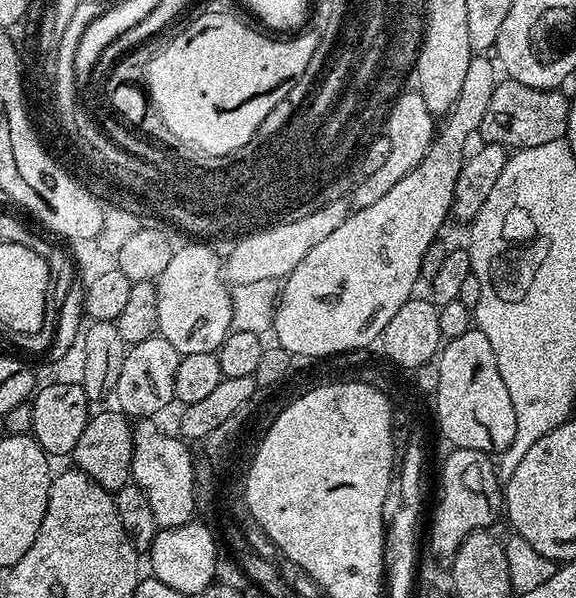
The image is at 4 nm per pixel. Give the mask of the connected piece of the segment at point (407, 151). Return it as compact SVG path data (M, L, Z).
M401 92L392 102L386 120L386 136L390 139L390 155L386 155L382 167L378 167L374 175L361 177L355 182L356 202L354 205L356 209L370 207L370 203L378 203L378 199L382 199L382 195L386 195L386 191L390 191L390 187L398 183L398 179L410 175L410 171L414 171L414 167L422 163L432 141L434 131L432 121L434 121L434 115L427 109L419 92Z

